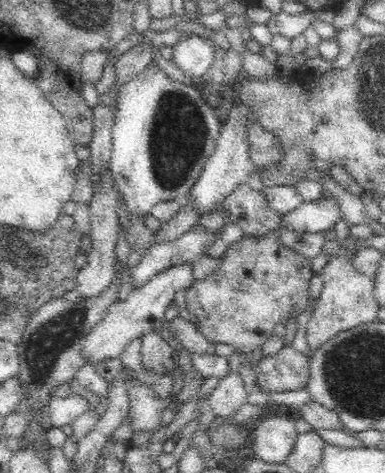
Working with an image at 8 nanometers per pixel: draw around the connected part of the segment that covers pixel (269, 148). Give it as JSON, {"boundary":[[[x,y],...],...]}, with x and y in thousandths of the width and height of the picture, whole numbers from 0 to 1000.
{"boundary":[[[639,256],[639,300],[644,300],[644,330],[649,342],[668,357],[694,353],[727,340],[727,304],[717,292],[683,275],[665,258]]]}

